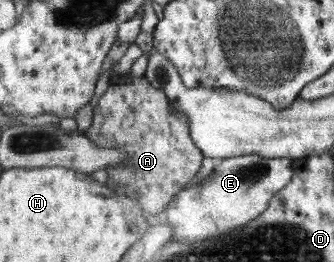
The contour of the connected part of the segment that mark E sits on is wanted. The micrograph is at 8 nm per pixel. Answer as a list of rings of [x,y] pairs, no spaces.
[[[256,154],[216,161],[207,177],[182,189],[167,209],[157,214],[161,223],[173,228],[170,243],[208,241],[244,227],[258,217],[272,196],[291,180],[293,166],[293,160],[288,157],[264,158]]]

